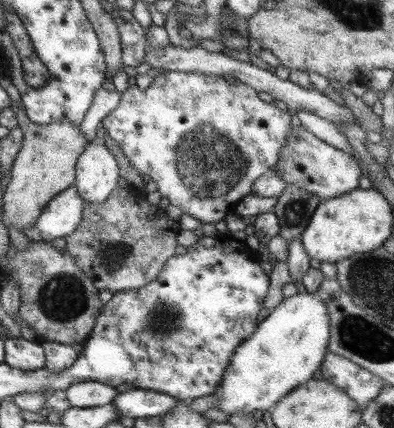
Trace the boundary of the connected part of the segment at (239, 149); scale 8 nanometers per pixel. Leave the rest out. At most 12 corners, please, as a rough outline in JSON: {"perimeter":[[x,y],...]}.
{"perimeter":[[165,71],[100,122],[182,213],[269,168],[321,201],[355,158],[243,83]]}

